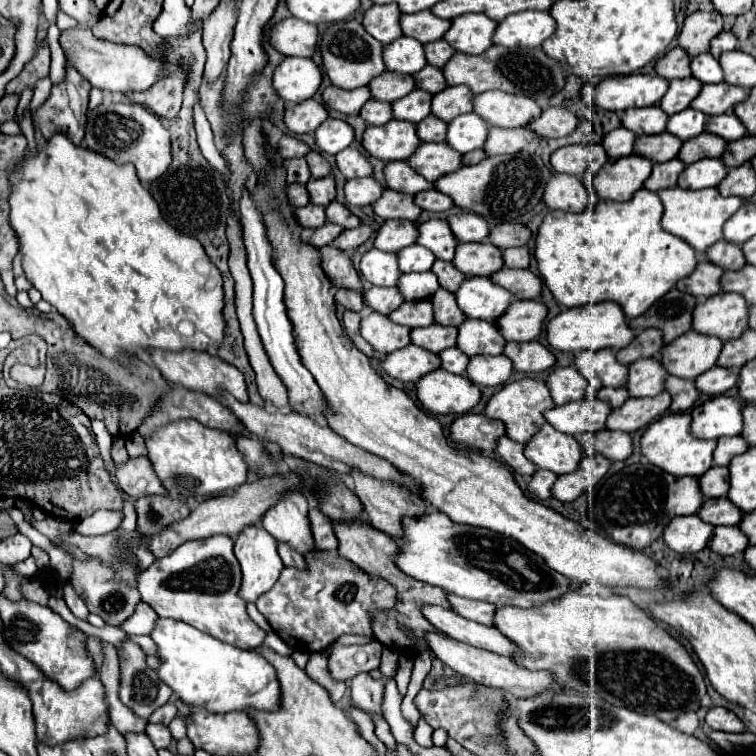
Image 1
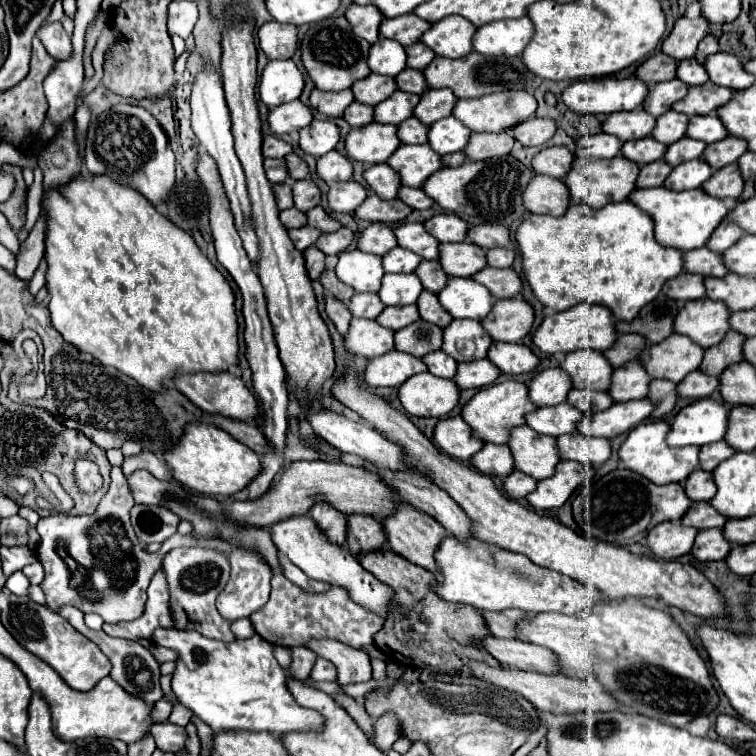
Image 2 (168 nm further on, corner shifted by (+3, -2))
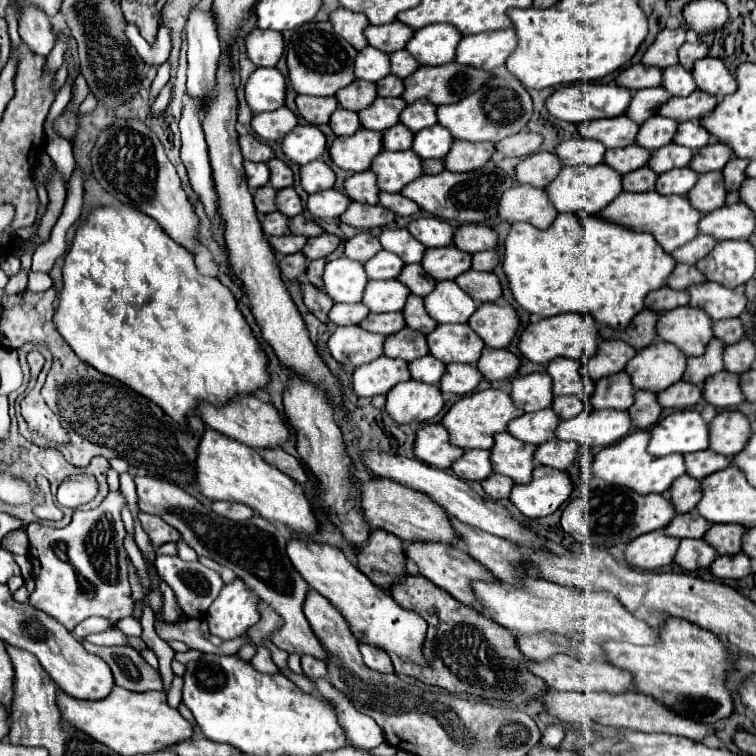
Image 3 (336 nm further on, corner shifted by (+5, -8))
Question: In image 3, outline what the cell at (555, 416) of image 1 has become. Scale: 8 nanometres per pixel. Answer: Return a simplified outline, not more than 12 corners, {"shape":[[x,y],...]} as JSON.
{"shape":[[551,408],[511,420],[507,432],[539,446],[555,436],[559,416]]}

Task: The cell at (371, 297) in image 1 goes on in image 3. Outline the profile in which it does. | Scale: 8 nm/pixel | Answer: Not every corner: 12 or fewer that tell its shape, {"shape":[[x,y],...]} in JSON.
{"shape":[[335,304],[329,322],[335,326],[359,324],[367,318],[365,304]]}

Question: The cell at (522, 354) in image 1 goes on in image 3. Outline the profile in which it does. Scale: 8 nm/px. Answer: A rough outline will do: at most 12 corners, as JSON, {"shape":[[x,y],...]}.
{"shape":[[483,348],[477,362],[487,380],[513,378],[519,358],[509,350]]}

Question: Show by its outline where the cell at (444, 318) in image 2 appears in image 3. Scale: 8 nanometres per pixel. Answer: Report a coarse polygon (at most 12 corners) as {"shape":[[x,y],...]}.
{"shape":[[407,298],[405,326],[433,332],[437,322],[425,312],[423,298]]}

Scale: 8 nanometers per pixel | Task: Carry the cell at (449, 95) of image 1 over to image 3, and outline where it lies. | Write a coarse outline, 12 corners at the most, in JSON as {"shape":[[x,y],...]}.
{"shape":[[409,104],[399,118],[411,132],[437,124],[435,104]]}

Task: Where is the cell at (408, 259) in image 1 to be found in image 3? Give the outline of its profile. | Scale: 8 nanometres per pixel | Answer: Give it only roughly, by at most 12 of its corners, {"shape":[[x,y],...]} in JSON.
{"shape":[[387,250],[365,262],[369,280],[397,278],[401,258]]}

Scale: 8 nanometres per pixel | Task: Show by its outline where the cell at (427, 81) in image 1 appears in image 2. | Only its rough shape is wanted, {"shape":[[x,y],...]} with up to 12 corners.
{"shape":[[405,68],[395,78],[403,92],[423,94],[427,82],[423,72]]}

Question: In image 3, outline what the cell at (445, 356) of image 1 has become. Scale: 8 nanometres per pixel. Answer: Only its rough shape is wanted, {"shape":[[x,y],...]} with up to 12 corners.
{"shape":[[431,354],[409,364],[417,382],[439,384],[445,364]]}

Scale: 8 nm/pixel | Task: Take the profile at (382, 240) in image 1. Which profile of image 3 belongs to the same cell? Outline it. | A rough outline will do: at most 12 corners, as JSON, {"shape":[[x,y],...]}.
{"shape":[[369,232],[345,242],[345,256],[363,264],[381,250]]}

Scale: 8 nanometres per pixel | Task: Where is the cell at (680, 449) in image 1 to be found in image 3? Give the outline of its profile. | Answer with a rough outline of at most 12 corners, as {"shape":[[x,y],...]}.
{"shape":[[639,430],[593,456],[589,472],[639,494],[685,474],[681,454],[655,458]]}

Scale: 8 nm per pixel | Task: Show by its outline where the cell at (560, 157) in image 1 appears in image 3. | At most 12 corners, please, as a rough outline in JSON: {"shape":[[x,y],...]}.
{"shape":[[537,152],[515,168],[515,180],[545,188],[561,170],[555,154]]}

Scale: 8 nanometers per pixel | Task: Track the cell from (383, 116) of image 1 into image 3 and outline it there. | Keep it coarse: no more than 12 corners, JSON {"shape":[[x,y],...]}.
{"shape":[[337,108],[329,120],[335,136],[359,130],[359,118],[351,110]]}

